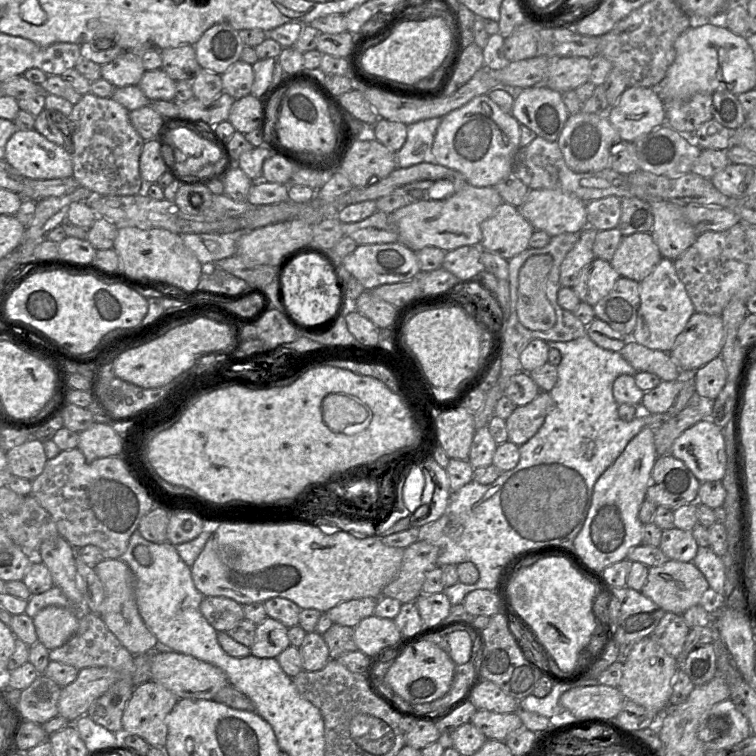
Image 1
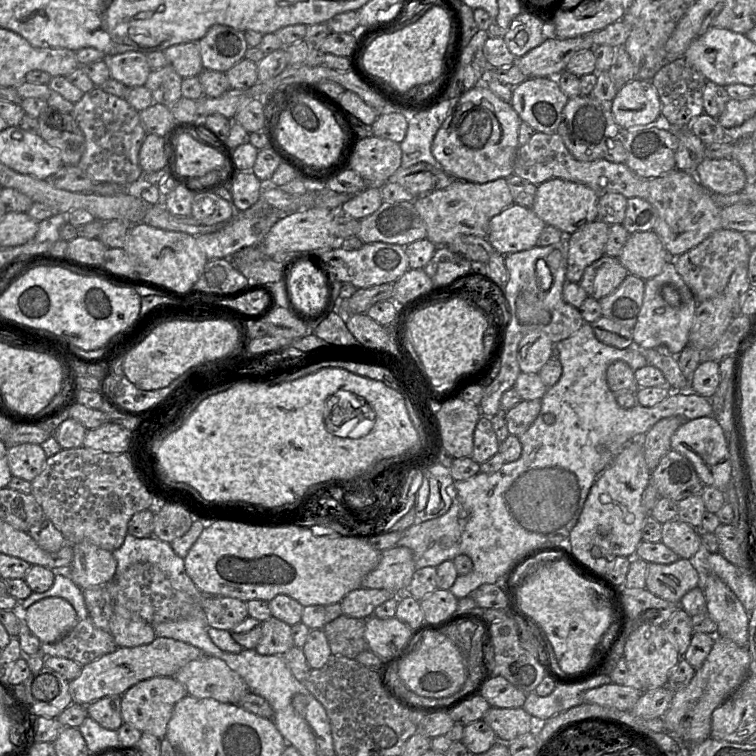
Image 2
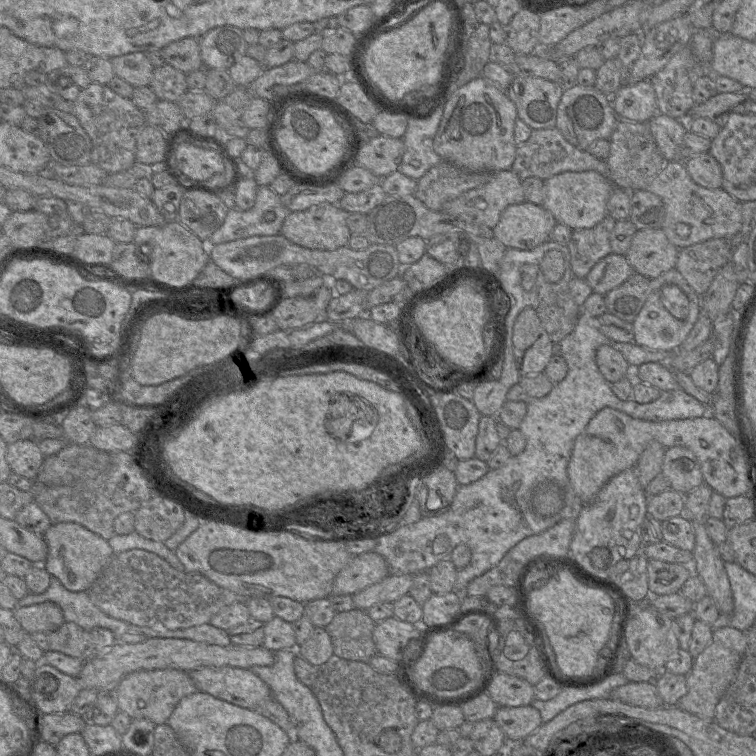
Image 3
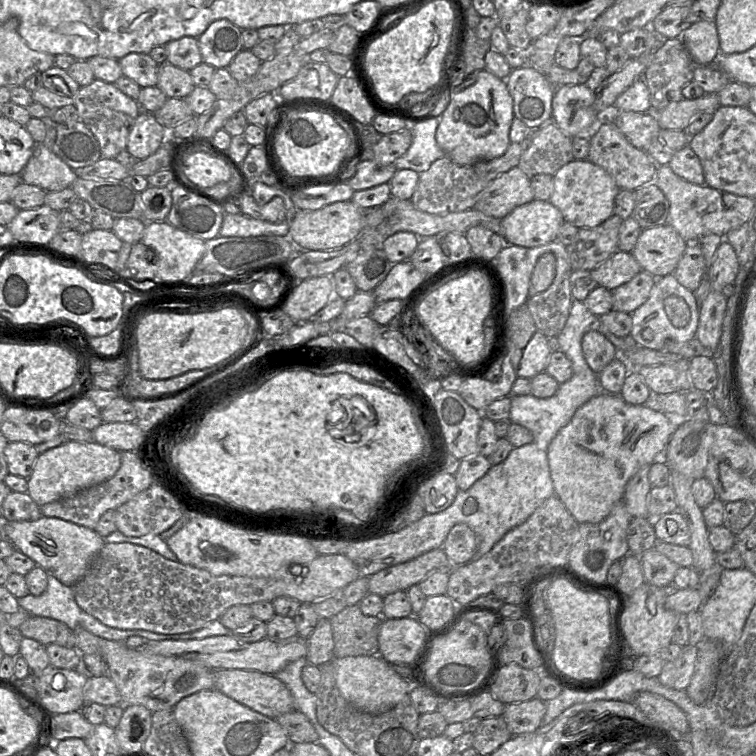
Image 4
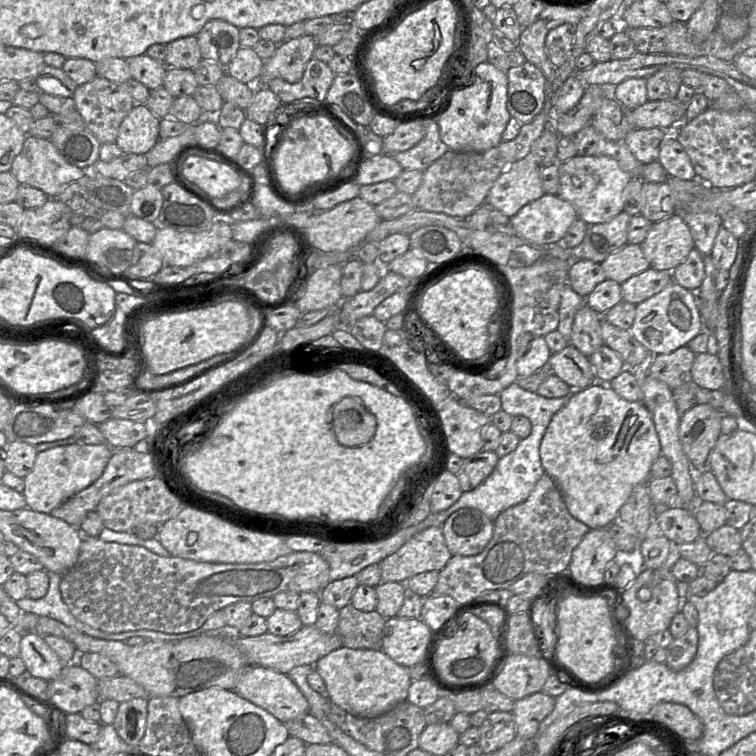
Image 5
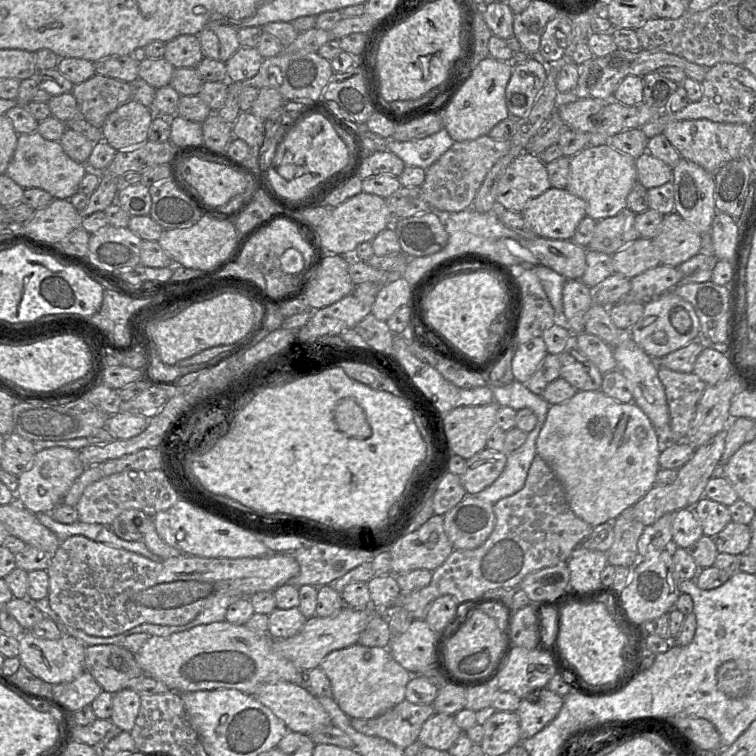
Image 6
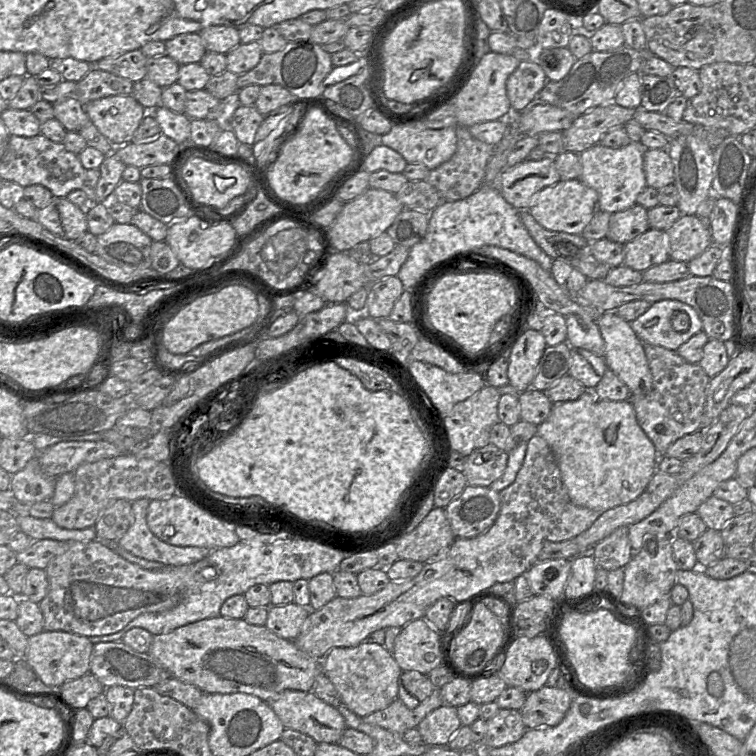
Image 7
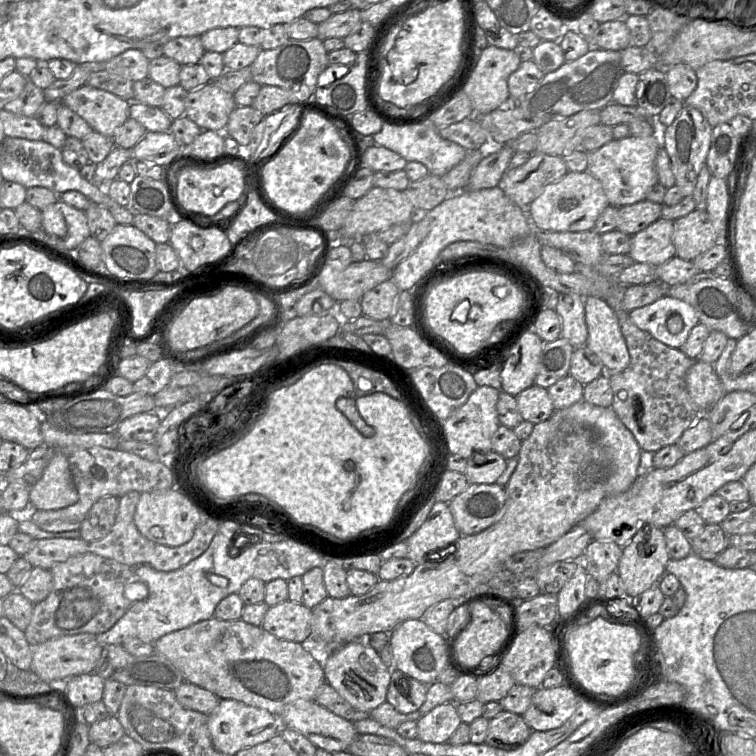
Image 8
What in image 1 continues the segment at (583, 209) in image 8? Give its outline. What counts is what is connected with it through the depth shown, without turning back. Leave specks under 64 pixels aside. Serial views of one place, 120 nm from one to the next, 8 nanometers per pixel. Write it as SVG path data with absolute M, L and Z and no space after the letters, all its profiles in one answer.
M505 202L481 223L480 229L483 251L493 252L506 260L529 248L529 240L535 231L516 207Z

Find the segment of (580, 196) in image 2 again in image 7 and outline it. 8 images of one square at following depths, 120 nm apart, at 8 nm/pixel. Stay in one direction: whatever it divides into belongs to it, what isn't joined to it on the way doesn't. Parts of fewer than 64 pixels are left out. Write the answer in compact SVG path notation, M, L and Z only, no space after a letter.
M631 142L620 148L596 144L580 154L582 172L579 179L598 193L600 211L612 214L636 204L637 196L647 186L643 168L646 150L640 142Z

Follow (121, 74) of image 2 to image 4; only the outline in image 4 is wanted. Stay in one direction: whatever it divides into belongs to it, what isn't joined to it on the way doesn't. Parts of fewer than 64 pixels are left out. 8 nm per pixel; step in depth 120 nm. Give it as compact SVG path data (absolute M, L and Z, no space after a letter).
M130 53L118 60L122 75L141 88L156 86L159 65L145 53Z

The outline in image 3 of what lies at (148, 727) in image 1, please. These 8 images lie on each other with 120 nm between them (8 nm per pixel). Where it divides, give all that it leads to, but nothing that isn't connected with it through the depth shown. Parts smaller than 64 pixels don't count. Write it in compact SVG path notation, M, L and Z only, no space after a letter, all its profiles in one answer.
M176 669L138 670L126 675L115 689L113 695L118 710L131 719L147 719L155 725L168 721L179 701L197 689L188 672Z

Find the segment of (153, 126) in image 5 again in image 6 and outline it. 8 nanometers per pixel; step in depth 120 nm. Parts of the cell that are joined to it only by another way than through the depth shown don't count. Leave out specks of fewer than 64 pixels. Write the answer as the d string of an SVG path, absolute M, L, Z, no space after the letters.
M130 99L109 114L101 127L102 138L116 151L139 145L148 140L154 116L150 107Z

